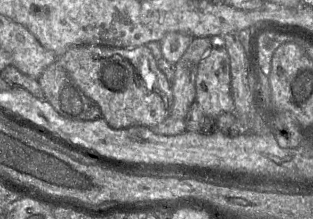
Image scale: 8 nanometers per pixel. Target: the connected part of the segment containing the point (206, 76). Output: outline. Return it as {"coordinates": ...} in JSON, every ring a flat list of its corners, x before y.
{"coordinates":[[212,47,198,64,195,101,205,116,234,112,231,95,230,59,225,47]]}

